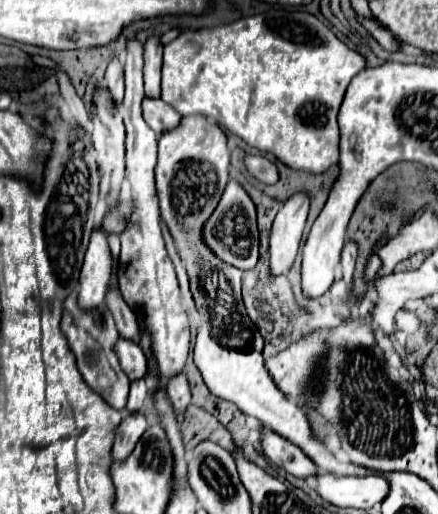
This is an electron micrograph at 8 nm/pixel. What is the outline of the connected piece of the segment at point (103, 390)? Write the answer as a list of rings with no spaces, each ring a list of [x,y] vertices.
[[[71,293],[63,303],[63,321],[61,329],[69,339],[69,347],[77,357],[77,367],[91,389],[95,389],[111,407],[123,411],[129,395],[129,379],[123,371],[119,371],[115,343],[119,341],[119,331],[115,327],[115,319],[103,301],[99,307],[81,309],[77,303],[77,293]]]

